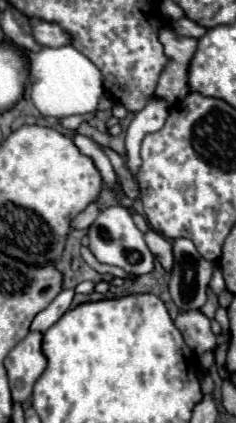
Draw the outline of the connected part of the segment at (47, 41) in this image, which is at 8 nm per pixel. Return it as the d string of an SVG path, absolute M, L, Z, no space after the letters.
M28 18L30 28L32 28L32 36L38 44L42 46L64 46L70 44L70 38L66 32L62 32L62 28L58 24L52 22L44 22L40 18Z

